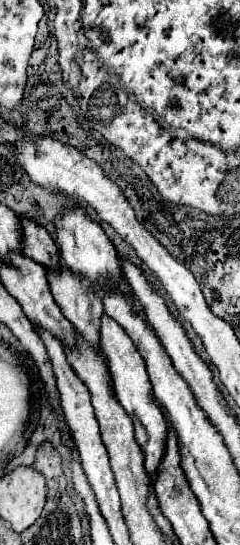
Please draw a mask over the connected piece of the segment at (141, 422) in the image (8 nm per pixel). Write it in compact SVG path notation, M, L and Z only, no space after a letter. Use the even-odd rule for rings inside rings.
M108 315L102 317L100 335L102 335L102 349L108 359L110 375L114 381L116 399L126 409L126 413L132 417L132 423L136 429L136 441L138 441L140 449L144 449L144 465L146 465L148 473L152 473L152 481L156 481L160 461L164 459L164 453L166 453L168 423L166 423L160 407L156 405L152 385L150 385L148 373L144 369L144 359L140 357L140 353L136 353L136 345L128 337L128 333L124 333L124 329L116 321L112 321L112 317L108 317Z

